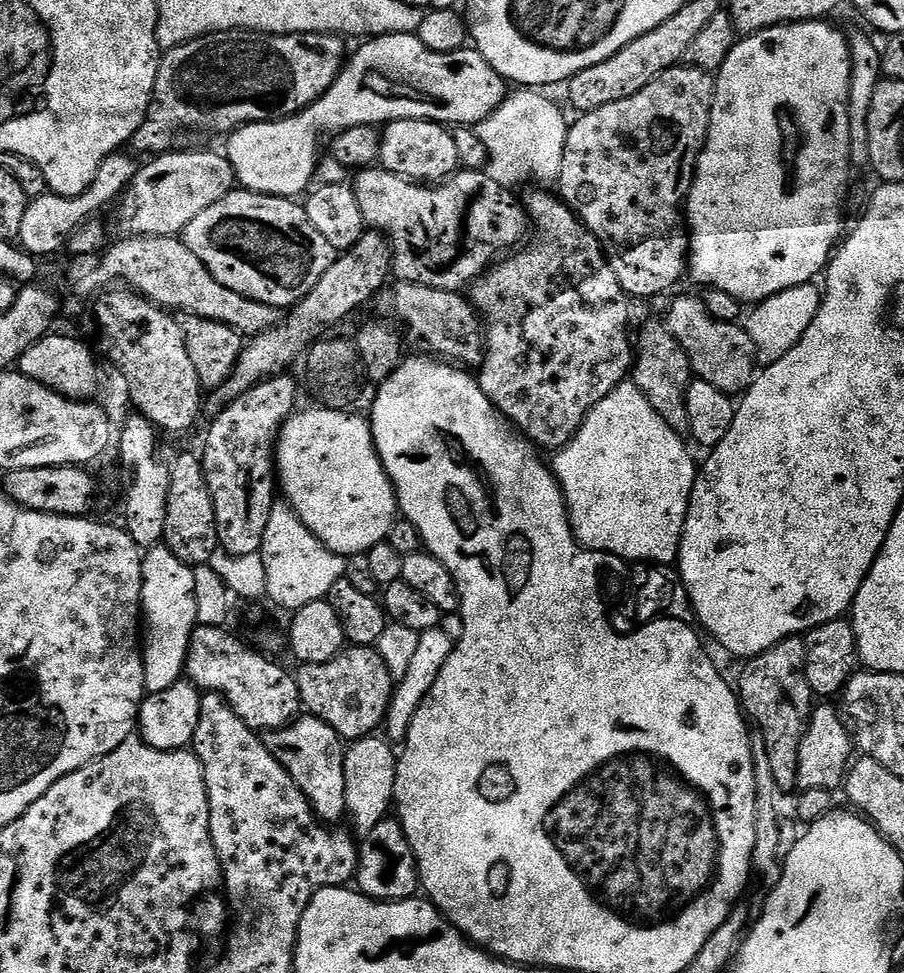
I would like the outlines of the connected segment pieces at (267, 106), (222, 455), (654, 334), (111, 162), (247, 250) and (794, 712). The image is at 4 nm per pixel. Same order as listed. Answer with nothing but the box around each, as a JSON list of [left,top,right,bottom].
[[134,32,346,154],[204,375,296,556],[630,319,694,434],[19,150,141,258],[182,190,338,310],[738,636,814,794]]

